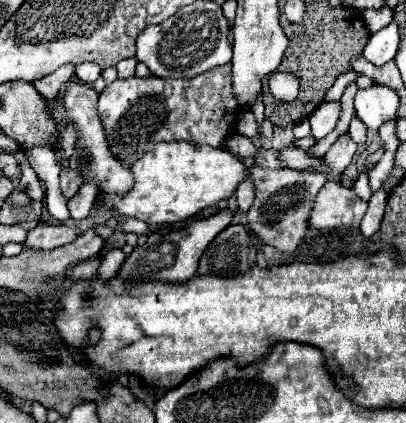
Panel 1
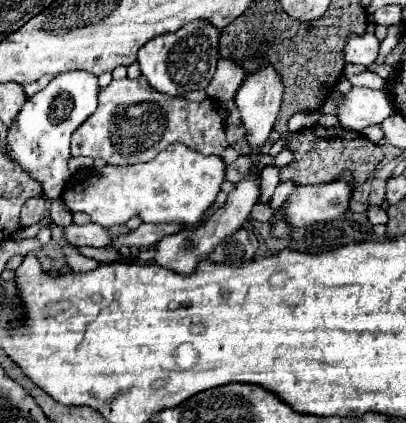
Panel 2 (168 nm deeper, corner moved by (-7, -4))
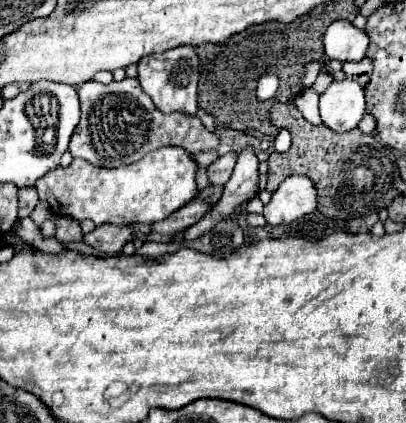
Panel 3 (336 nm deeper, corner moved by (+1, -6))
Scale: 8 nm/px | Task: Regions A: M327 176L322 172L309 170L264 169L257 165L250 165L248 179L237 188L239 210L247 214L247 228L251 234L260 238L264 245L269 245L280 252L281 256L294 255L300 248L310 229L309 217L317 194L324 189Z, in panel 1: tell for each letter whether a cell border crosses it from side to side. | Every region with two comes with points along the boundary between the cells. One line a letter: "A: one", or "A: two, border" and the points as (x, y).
A: two, border (248, 179), (254, 184), (255, 197), (246, 212)

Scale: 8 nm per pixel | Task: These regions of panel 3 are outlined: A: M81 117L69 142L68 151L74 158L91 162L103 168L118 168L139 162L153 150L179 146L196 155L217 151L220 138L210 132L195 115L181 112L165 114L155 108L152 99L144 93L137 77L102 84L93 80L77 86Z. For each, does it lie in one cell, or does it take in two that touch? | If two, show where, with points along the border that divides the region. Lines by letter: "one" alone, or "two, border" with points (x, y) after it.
A: one

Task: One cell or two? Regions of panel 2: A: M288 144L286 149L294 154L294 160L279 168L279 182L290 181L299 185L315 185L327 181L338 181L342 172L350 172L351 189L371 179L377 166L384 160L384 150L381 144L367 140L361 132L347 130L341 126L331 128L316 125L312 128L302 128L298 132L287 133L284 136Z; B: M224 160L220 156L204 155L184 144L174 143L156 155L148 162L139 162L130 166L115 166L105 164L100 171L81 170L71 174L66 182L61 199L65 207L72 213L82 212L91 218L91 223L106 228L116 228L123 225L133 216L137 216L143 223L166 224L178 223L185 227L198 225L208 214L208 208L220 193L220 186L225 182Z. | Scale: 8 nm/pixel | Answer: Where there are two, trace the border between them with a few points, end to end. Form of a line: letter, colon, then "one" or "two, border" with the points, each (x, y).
A: one
B: one

